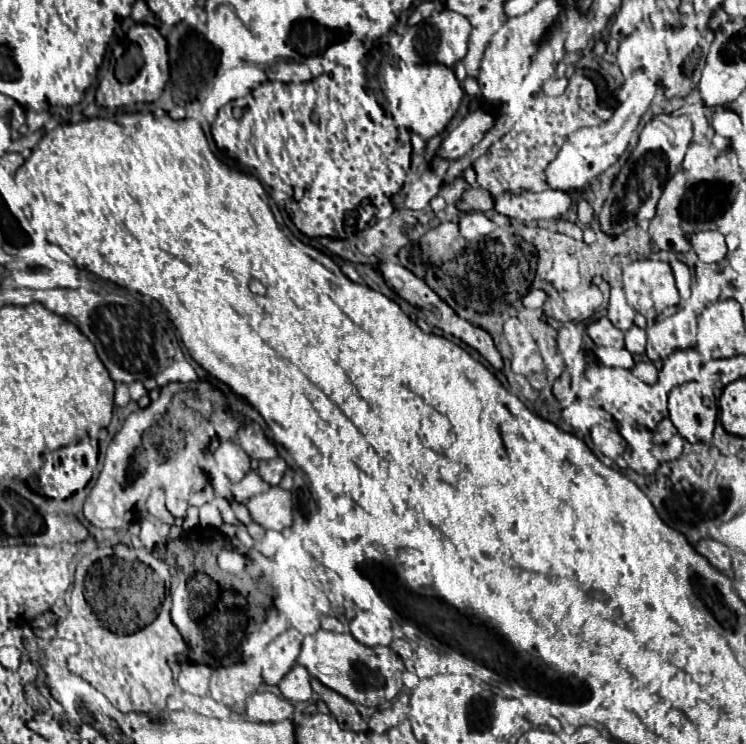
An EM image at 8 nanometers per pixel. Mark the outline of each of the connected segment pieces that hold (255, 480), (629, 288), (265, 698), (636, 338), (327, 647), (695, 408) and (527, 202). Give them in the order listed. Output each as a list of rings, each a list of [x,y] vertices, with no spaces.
[[[249,472],[249,474],[235,486],[235,496],[233,496],[233,498],[239,500],[239,502],[245,502],[247,498],[251,498],[251,496],[255,496],[255,494],[267,490],[267,488],[269,488],[269,484],[265,484],[259,474]]]
[[[637,260],[637,262],[627,264],[623,268],[623,288],[625,288],[629,306],[633,310],[637,310],[641,316],[645,316],[647,320],[657,318],[657,314],[663,308],[677,304],[677,300],[679,300],[674,276],[671,274],[671,266],[661,260]]]
[[[271,688],[249,696],[245,714],[245,718],[251,718],[255,722],[281,722],[293,716],[293,706],[275,688]]]
[[[637,326],[629,328],[623,336],[623,342],[625,342],[625,348],[633,354],[643,354],[643,348],[645,348],[645,332]]]
[[[317,630],[315,634],[305,636],[303,648],[299,654],[299,664],[303,664],[311,678],[329,690],[341,694],[351,702],[359,702],[363,706],[375,706],[383,700],[393,700],[401,690],[401,668],[399,656],[395,656],[389,648],[367,648],[359,640],[353,638],[351,632],[329,632]]]
[[[687,382],[669,392],[669,420],[677,434],[689,444],[709,442],[713,436],[717,410],[713,388]]]
[[[547,188],[545,192],[523,192],[523,194],[511,194],[495,198],[495,210],[503,216],[515,218],[519,222],[543,222],[551,218],[559,218],[575,206],[575,196],[565,190]]]

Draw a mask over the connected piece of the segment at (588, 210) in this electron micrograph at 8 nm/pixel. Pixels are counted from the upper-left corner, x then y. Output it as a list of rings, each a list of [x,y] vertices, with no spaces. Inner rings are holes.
[[[579,200],[577,214],[579,214],[581,224],[591,224],[593,222],[593,216],[595,216],[595,212],[593,212],[593,208],[591,208],[591,204],[587,200]]]

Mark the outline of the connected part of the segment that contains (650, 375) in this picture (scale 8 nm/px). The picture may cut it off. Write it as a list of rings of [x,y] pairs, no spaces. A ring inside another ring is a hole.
[[[639,362],[635,368],[633,368],[633,374],[647,382],[647,384],[653,384],[657,380],[657,368],[651,364],[651,362]]]

